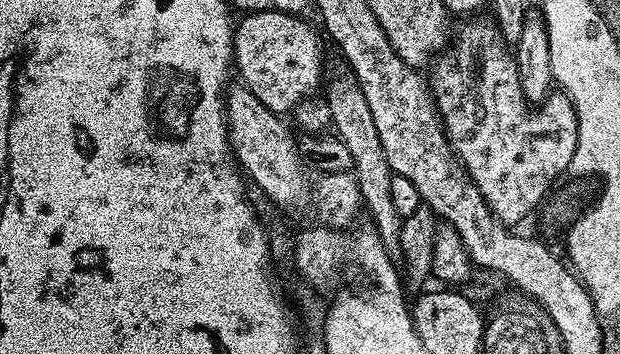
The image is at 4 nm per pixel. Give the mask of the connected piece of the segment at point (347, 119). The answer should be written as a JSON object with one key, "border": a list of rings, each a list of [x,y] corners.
{"border":[[[351,74],[340,76],[337,80],[332,80],[328,84],[328,93],[326,99],[330,106],[330,114],[332,115],[332,128],[335,135],[346,144],[347,150],[350,150],[350,155],[353,159],[352,172],[356,180],[360,183],[364,205],[367,212],[372,214],[374,226],[378,230],[384,244],[389,250],[399,249],[400,246],[400,226],[402,218],[398,214],[398,210],[394,210],[394,198],[390,195],[390,182],[394,175],[390,162],[386,162],[386,150],[382,150],[382,138],[378,138],[378,129],[374,127],[374,117],[370,115],[370,105],[366,102],[366,94],[362,94],[360,83],[356,77]]]}

